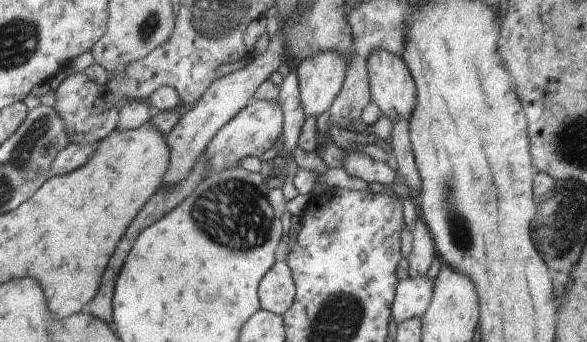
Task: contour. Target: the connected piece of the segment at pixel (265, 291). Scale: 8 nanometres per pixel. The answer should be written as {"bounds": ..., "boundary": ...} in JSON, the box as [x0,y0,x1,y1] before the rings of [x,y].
{"bounds":[259,261,295,316],"boundary":[[[279,261],[271,267],[271,275],[263,279],[259,295],[263,295],[263,309],[282,316],[294,305],[295,284],[287,262]]]}

